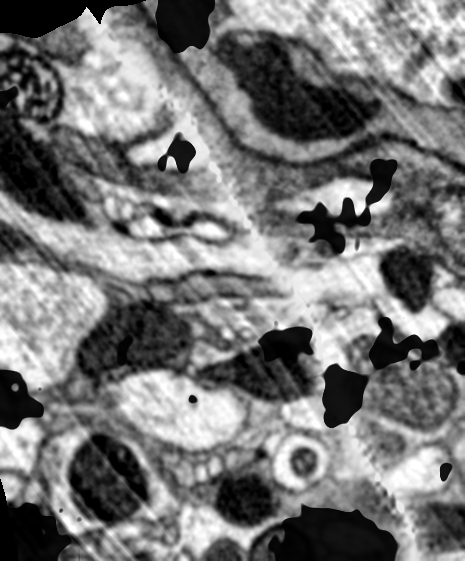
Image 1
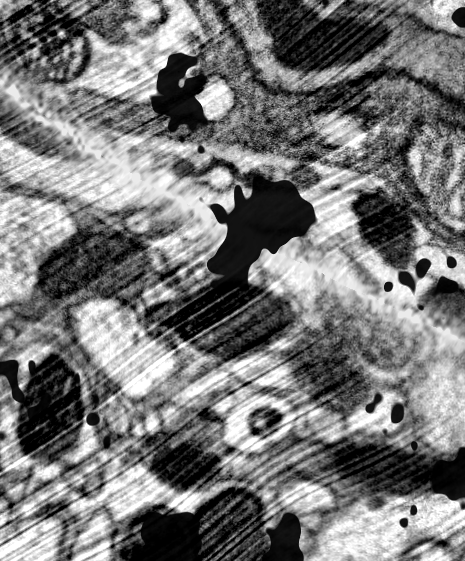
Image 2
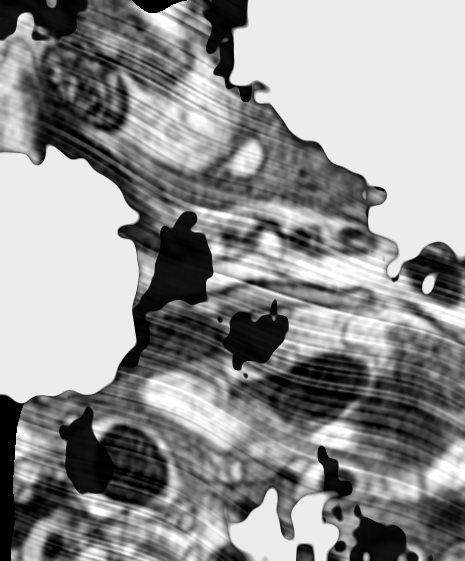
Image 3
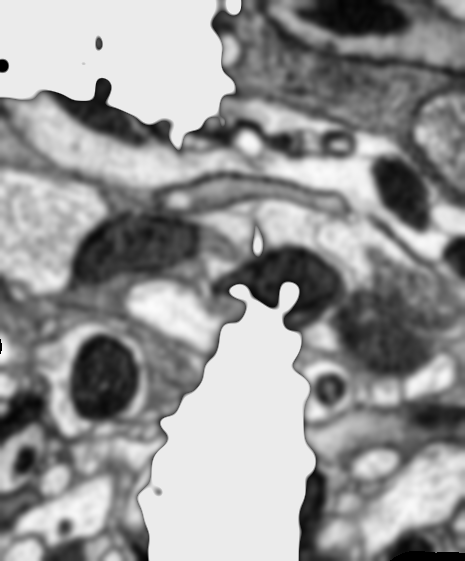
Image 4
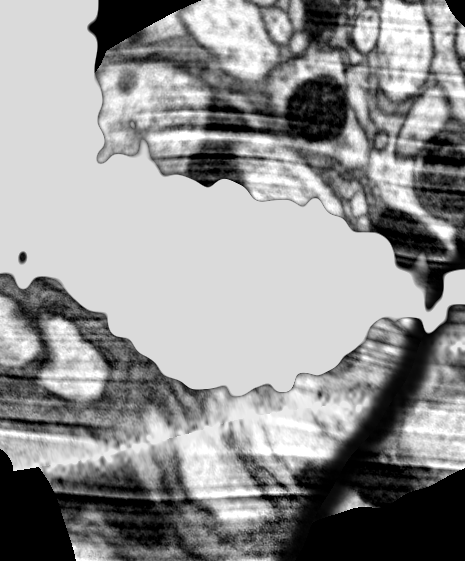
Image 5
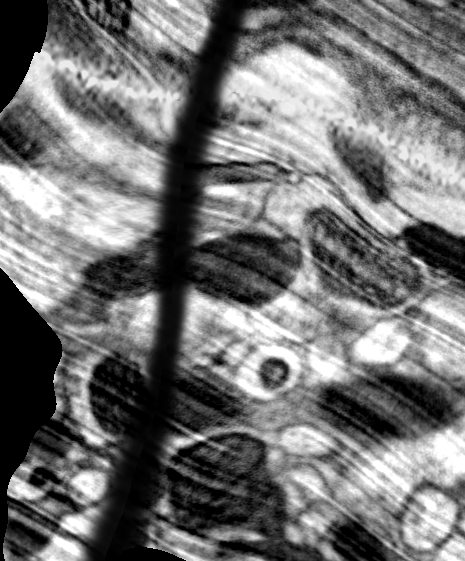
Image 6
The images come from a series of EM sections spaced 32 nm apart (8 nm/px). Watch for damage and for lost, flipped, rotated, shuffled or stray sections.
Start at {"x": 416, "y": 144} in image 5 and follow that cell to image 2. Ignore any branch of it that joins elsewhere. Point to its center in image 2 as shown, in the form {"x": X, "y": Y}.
{"x": 92, "y": 551}

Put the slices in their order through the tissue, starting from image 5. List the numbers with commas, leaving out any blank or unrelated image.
5, 6, 1, 2, 3, 4

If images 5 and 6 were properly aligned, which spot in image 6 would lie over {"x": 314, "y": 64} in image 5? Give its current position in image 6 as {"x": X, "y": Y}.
{"x": 83, "y": 413}

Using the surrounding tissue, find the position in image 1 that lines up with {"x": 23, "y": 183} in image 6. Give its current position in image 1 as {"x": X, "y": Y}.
{"x": 25, "y": 275}

